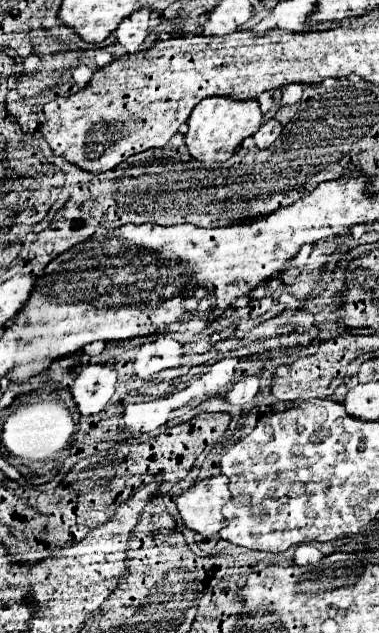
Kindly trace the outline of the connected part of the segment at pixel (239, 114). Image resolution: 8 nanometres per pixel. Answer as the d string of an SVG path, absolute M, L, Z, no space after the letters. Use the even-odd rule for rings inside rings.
M206 97L202 99L190 119L188 119L188 133L186 133L186 147L188 153L204 163L214 163L214 161L226 161L234 155L238 145L254 135L264 121L264 115L260 111L258 101L234 101L232 97Z

